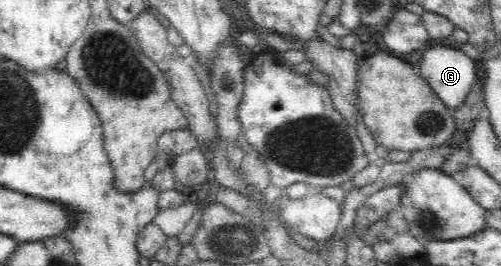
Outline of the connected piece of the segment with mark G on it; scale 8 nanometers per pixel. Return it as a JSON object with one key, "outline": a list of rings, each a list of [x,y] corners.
{"outline":[[[432,42],[422,55],[420,62],[420,75],[430,85],[433,93],[438,96],[442,104],[454,111],[460,105],[464,105],[466,96],[471,93],[472,87],[477,81],[476,65],[468,55],[464,55],[462,49],[444,47],[438,42]]]}

